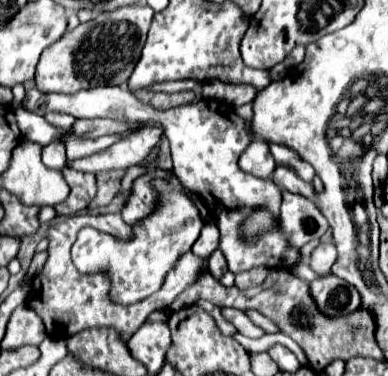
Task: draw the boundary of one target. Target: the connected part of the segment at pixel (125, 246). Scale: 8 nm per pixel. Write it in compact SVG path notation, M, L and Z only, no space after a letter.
M168 171L168 177L154 177L152 187L158 197L154 213L132 227L130 239L120 239L94 227L84 227L72 245L72 263L76 269L84 275L106 275L110 279L110 301L118 305L134 305L156 293L162 287L166 273L176 265L182 253L192 249L206 225L198 209L194 209L194 201L186 193L188 189L182 187L182 181L176 179L174 171Z

